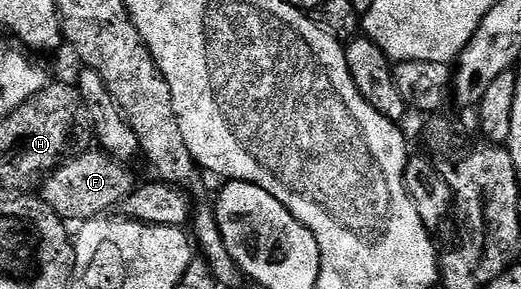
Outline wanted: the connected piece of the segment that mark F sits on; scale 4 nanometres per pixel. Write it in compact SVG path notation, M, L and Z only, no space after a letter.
M89 151L74 157L67 165L55 169L44 178L38 189L41 201L56 212L65 223L83 223L103 218L112 208L123 206L124 200L138 184L138 178L131 173L129 166L115 161L103 151Z

